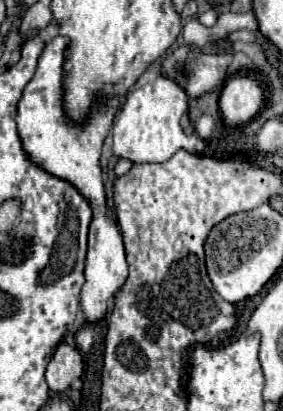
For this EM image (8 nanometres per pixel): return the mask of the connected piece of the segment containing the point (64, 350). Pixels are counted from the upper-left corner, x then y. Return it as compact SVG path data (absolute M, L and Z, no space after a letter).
M60 344L48 362L46 368L46 382L50 390L62 392L70 386L74 378L82 376L82 356L74 346Z

